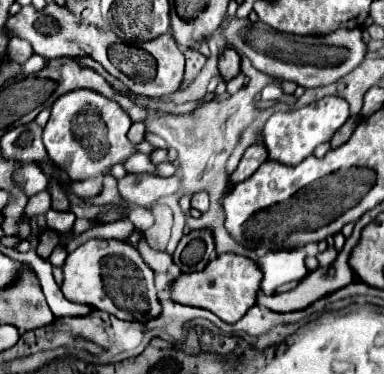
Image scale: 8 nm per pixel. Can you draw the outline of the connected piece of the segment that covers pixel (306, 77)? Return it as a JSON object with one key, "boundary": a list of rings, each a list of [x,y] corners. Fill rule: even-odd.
{"boundary":[[[230,16],[220,26],[220,36],[230,48],[242,52],[256,70],[280,80],[292,80],[304,88],[336,82],[352,72],[366,54],[360,28],[352,32],[332,32],[328,36],[296,36],[268,28],[264,22],[250,22],[248,18]]]}

